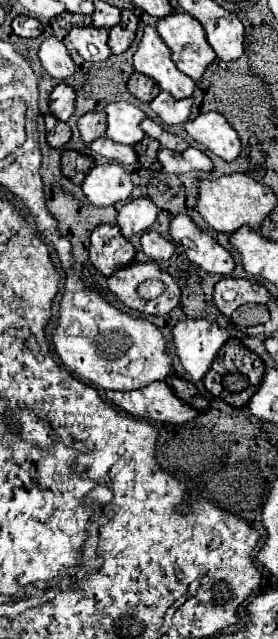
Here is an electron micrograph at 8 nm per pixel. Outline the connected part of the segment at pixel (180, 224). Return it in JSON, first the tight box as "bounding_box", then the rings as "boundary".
{"bounding_box":[171,215,235,275],"boundary":[[[177,215],[171,221],[171,237],[185,249],[185,255],[203,271],[229,275],[235,269],[233,255],[221,247],[209,233],[199,229],[189,215]]]}

